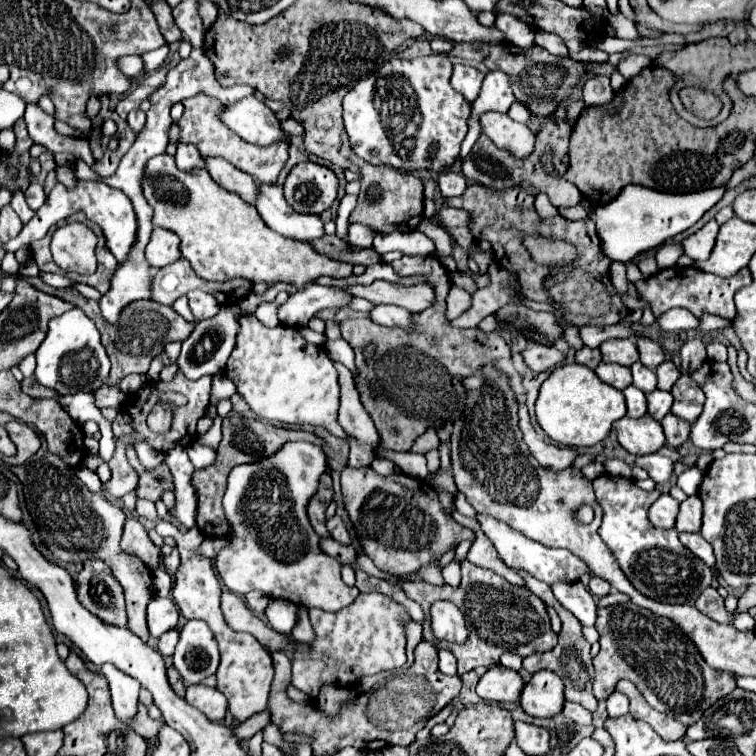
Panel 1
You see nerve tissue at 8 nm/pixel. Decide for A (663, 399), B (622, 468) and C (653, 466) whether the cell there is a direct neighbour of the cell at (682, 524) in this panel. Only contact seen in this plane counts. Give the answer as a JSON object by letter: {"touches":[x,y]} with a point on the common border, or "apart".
{"A":"apart","B":"apart","C":"apart"}

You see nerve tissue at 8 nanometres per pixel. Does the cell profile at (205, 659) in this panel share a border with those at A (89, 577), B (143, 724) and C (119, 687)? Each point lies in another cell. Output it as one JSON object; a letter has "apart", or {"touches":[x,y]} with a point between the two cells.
{"A":"apart","B":"apart","C":"apart"}

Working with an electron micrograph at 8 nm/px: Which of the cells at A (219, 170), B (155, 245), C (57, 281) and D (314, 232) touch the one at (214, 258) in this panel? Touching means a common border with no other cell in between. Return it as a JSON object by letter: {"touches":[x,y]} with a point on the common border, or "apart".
{"A":{"touches":[226,189]},"B":{"touches":[173,233]},"C":"apart","D":{"touches":[276,231]}}

